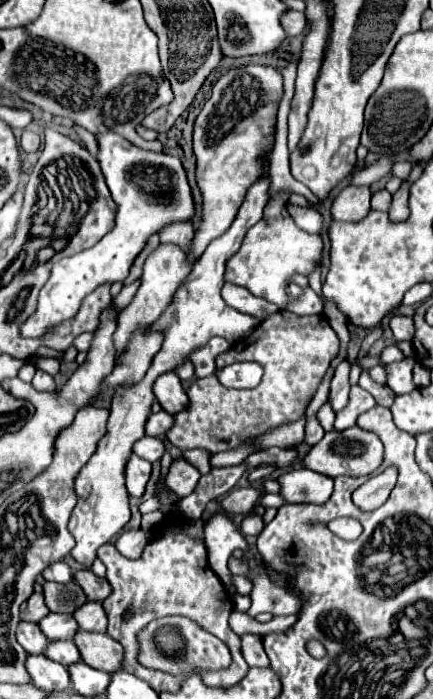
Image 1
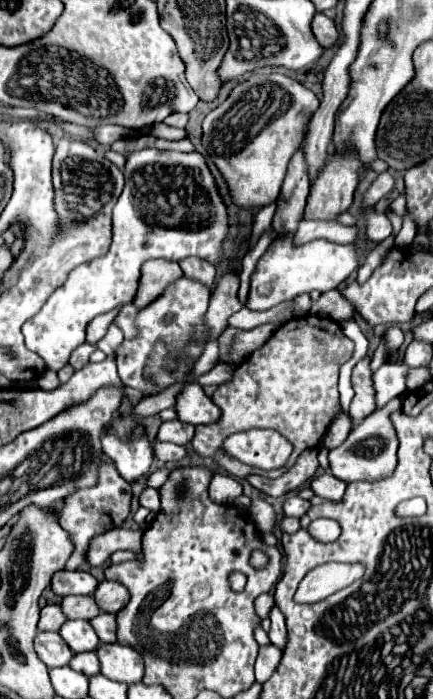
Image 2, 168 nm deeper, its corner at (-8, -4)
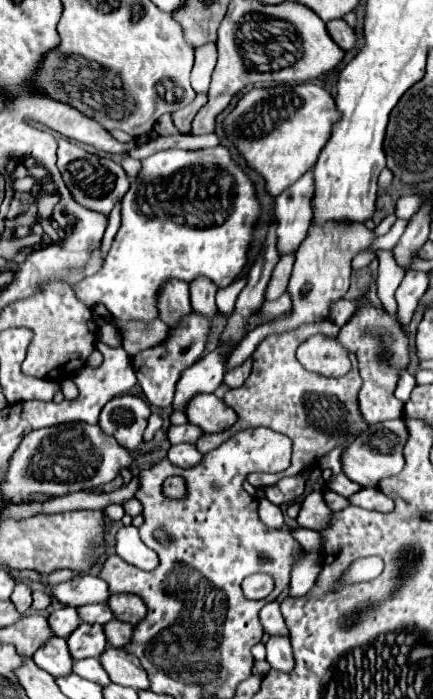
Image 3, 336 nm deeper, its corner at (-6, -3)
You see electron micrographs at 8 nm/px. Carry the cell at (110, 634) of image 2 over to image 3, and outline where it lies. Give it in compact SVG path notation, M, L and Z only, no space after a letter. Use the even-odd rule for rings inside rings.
M110 620L108 624L104 624L104 632L110 646L126 648L128 640L132 638L132 624L122 622L122 620Z

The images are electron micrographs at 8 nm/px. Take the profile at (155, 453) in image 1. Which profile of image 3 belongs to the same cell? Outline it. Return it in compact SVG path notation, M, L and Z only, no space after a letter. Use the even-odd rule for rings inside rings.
M176 444L176 446L170 446L168 460L180 468L192 468L202 460L202 454L194 444Z

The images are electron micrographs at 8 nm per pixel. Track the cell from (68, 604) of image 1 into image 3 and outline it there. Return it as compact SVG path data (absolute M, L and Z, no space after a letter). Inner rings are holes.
M86 604L78 608L78 614L84 622L90 624L108 624L112 618L116 618L108 604Z

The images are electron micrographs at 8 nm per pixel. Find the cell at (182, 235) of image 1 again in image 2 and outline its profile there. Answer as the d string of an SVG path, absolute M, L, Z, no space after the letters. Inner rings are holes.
M186 257L186 261L180 261L180 267L182 267L186 277L198 279L198 281L206 283L208 287L214 285L216 269L208 261L202 261L202 257Z

